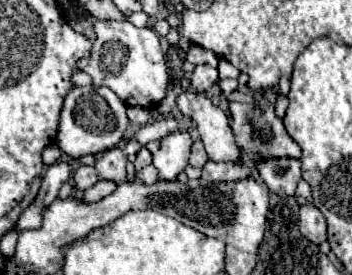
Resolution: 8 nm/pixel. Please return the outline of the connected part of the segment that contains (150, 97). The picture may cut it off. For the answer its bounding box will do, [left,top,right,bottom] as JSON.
[79,21,169,109]

